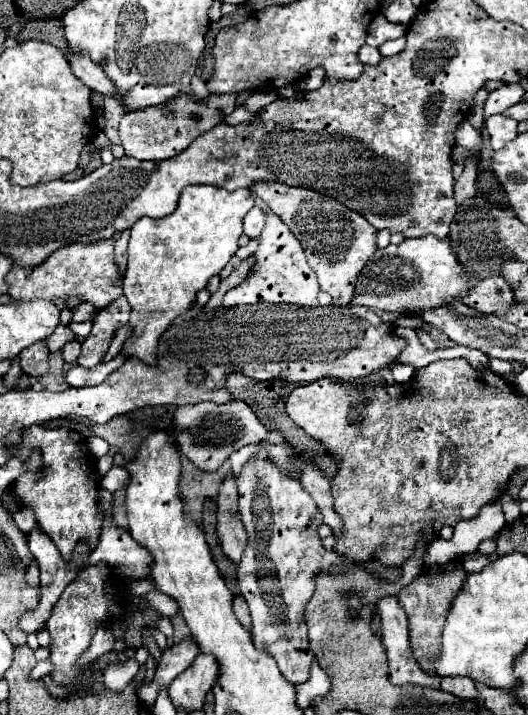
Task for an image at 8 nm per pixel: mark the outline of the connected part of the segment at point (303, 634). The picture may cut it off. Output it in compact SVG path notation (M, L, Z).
M258 452L254 460L246 462L240 476L236 478L236 486L240 492L240 518L248 532L248 546L244 550L242 562L238 564L240 574L240 594L246 598L252 614L252 640L254 646L266 650L276 662L282 676L290 684L302 684L310 676L310 640L308 640L308 626L304 622L304 608L314 594L314 576L320 570L329 570L333 566L348 566L348 557L333 550L326 550L318 536L318 526L322 524L322 514L314 504L314 498L300 486L298 480L290 478L282 468L278 468L266 452Z

